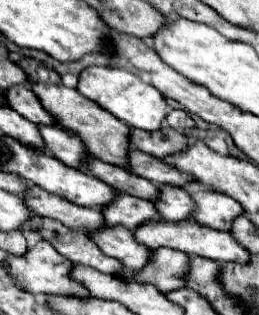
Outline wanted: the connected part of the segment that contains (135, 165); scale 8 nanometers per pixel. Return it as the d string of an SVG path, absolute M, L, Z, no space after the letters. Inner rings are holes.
M130 149L128 151L128 167L126 171L140 175L148 181L152 181L154 185L162 185L162 183L172 183L182 187L184 183L192 181L192 177L188 177L186 173L180 173L178 169L172 169L172 165L164 165L164 161L142 153L138 149Z

